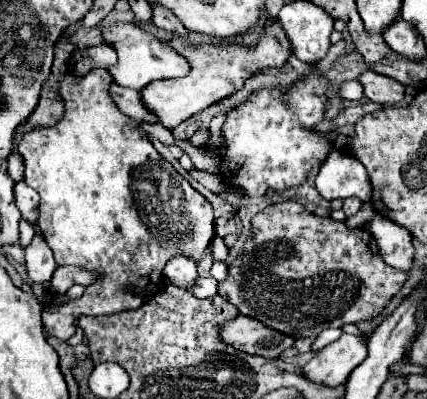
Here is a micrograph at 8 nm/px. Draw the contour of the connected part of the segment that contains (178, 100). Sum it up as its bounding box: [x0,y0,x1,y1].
[141,18,291,130]

